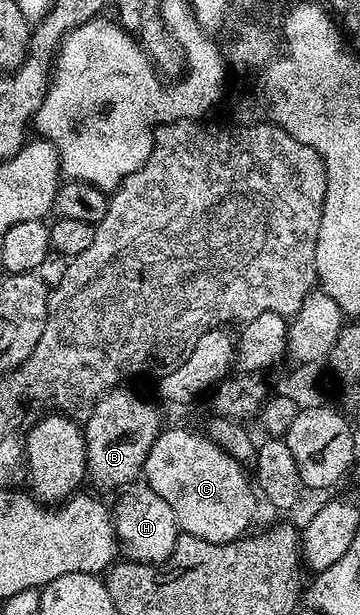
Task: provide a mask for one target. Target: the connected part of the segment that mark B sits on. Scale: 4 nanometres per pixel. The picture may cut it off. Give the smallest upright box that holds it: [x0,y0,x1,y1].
[83,389,162,487]

